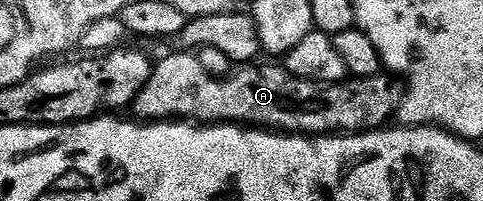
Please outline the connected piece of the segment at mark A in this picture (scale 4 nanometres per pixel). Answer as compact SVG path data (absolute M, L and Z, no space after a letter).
M180 52L169 53L154 64L151 79L147 79L147 87L143 87L143 91L139 91L133 100L131 112L134 118L145 123L166 119L188 119L194 123L248 123L253 127L268 127L273 131L292 131L302 135L359 133L382 128L388 122L385 120L396 114L403 96L402 82L396 76L384 72L322 85L302 77L293 77L291 71L287 71L281 63L245 63L234 68L229 76L216 77L207 72L196 52Z

